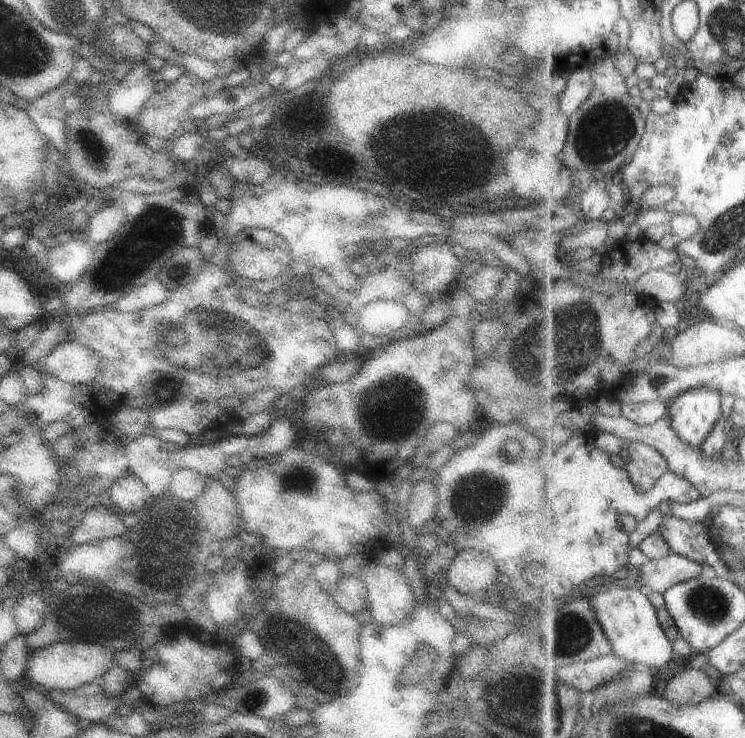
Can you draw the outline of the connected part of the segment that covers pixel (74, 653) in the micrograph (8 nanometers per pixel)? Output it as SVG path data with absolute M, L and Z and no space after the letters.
M59 641L45 648L34 650L28 660L27 675L34 684L52 691L76 691L82 686L103 678L115 664L114 652L100 644L83 641Z

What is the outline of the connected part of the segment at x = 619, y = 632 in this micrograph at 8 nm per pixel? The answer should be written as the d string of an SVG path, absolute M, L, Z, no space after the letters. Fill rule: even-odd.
M612 586L605 592L591 593L593 606L600 623L612 642L613 653L630 663L650 666L658 671L674 662L673 641L669 638L661 622L659 609L643 589Z

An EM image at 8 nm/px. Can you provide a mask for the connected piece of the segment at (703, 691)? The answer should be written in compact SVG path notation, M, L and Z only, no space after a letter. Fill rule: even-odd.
M686 670L678 674L667 686L665 698L677 706L698 705L714 697L720 689L720 682L708 678L702 670Z

